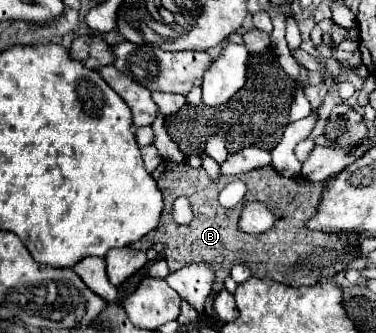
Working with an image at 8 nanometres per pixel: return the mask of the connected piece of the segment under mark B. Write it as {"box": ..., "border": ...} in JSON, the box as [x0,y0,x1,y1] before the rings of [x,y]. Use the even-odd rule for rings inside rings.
{"box":[130,162,360,300],"border":[[[162,162],[154,172],[152,172],[152,178],[156,180],[162,196],[164,196],[164,214],[162,214],[162,222],[158,224],[156,230],[152,230],[150,234],[146,234],[144,238],[140,238],[138,242],[130,244],[132,248],[136,250],[148,250],[152,244],[160,242],[164,244],[164,252],[162,252],[162,258],[168,262],[168,268],[174,272],[178,268],[184,268],[188,264],[210,264],[212,266],[212,272],[214,272],[214,288],[212,288],[212,294],[210,294],[210,300],[216,298],[216,294],[224,288],[224,278],[230,276],[230,270],[232,266],[236,264],[246,264],[252,274],[256,278],[262,278],[262,280],[274,280],[274,282],[280,282],[280,284],[292,284],[292,286],[310,286],[310,284],[316,284],[320,282],[322,278],[330,278],[330,274],[336,274],[336,272],[342,272],[346,270],[346,266],[350,262],[354,262],[356,258],[360,258],[360,250],[358,250],[358,244],[360,244],[360,236],[336,236],[336,234],[324,234],[324,232],[314,232],[314,230],[308,230],[306,228],[306,220],[310,220],[316,212],[318,212],[318,204],[322,200],[322,190],[326,190],[326,184],[332,180],[324,180],[324,182],[310,182],[308,178],[304,176],[292,176],[292,178],[286,178],[282,174],[278,174],[274,170],[274,166],[262,166],[262,168],[256,168],[256,170],[250,170],[246,174],[240,174],[238,178],[242,178],[242,182],[248,186],[248,192],[244,196],[244,202],[248,200],[262,200],[270,206],[270,210],[274,212],[276,216],[276,226],[274,230],[268,230],[266,234],[244,234],[238,230],[238,218],[240,218],[240,208],[242,204],[238,204],[236,208],[222,208],[220,202],[218,202],[218,194],[224,190],[224,186],[230,182],[228,176],[220,176],[218,180],[212,180],[206,170],[202,168],[192,168],[190,164],[186,162],[180,162],[180,164],[174,164],[174,162]],[[178,196],[184,196],[190,200],[190,206],[192,206],[192,212],[194,212],[194,218],[190,224],[182,226],[182,224],[176,224],[172,218],[170,218],[170,208],[172,208],[172,202],[178,198]]]}

